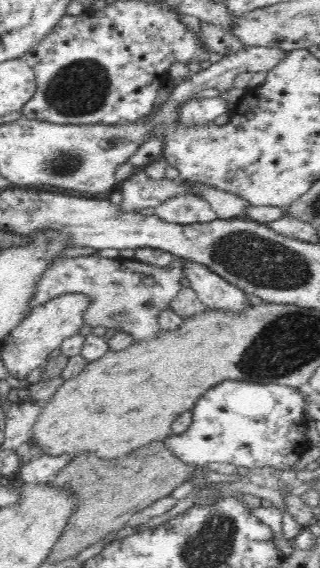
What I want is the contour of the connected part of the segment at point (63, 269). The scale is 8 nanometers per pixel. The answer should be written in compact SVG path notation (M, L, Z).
M75 256L59 258L47 268L39 278L33 300L29 302L31 314L36 306L67 293L83 293L91 299L91 306L85 312L85 325L90 327L107 327L127 332L136 341L152 339L161 331L159 314L167 308L178 290L182 287L180 280L184 277L185 260L175 257L173 263L165 268L145 265L135 259L122 257L109 260L101 256Z

